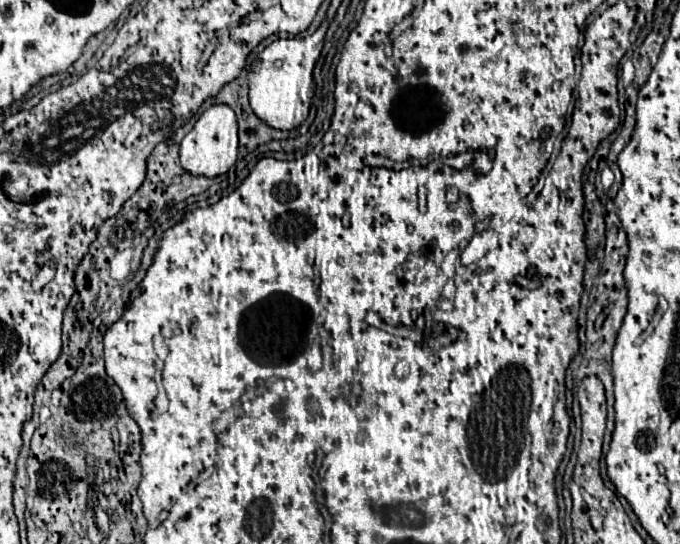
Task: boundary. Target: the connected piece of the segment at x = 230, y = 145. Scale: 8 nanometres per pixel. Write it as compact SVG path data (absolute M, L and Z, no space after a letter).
M213 105L209 107L199 121L195 123L193 131L185 135L181 141L181 165L187 173L203 175L205 177L217 177L227 173L235 161L237 161L237 119L231 107L227 105Z

